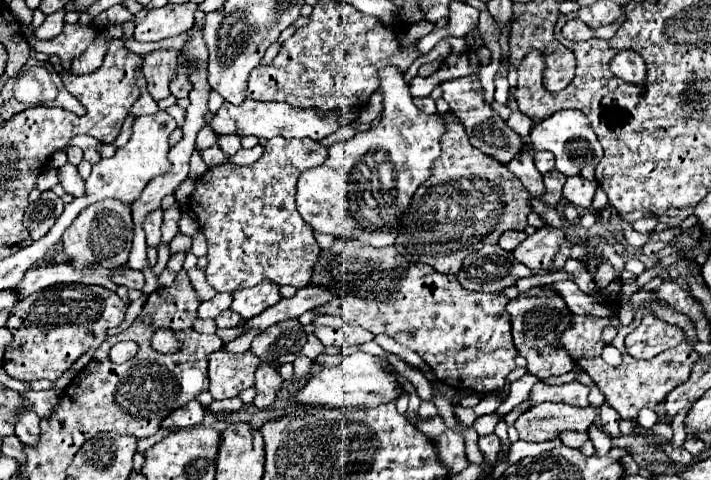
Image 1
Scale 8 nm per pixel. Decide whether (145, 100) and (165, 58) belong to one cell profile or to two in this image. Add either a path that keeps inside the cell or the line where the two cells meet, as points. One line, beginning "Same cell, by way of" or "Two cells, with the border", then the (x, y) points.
Two cells, with the border (140, 73), (144, 74), (147, 83), (148, 93), (157, 102)

